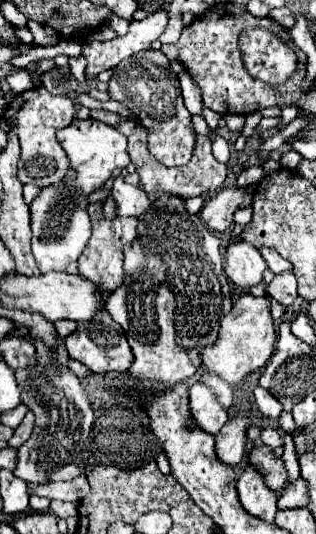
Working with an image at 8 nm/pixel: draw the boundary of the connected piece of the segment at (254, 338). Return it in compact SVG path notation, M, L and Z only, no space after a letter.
M243 293L229 315L221 319L219 327L219 337L213 345L205 347L201 351L201 361L203 361L203 371L213 371L221 379L225 379L229 385L237 385L241 379L245 379L251 371L257 371L267 363L275 349L275 327L273 327L273 317L269 309L269 297L253 297L249 293Z

